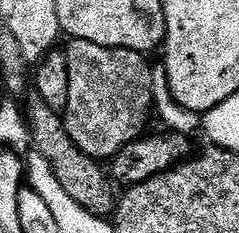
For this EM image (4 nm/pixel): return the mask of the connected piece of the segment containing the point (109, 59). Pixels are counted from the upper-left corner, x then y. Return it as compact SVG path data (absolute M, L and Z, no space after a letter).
M71 40L69 44L64 49L69 78L68 107L64 114L66 130L68 135L72 135L72 143L76 143L76 147L80 147L80 151L88 156L95 159L112 158L120 147L128 147L128 143L138 140L147 132L146 120L152 117L154 109L154 69L146 62L149 60L136 51L100 47L87 41Z

